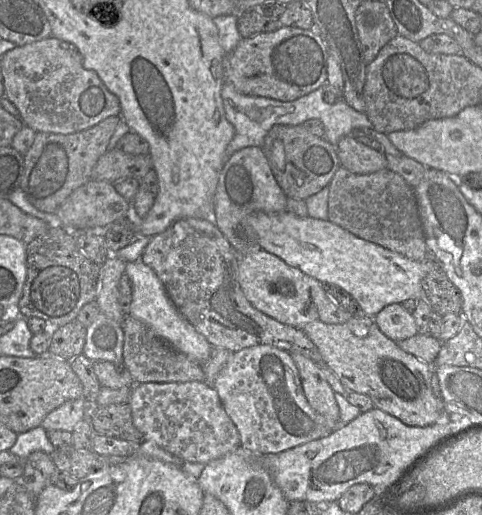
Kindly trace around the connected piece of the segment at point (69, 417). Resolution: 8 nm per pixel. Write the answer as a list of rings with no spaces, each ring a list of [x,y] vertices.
[[[83,398],[69,400],[51,411],[42,421],[46,431],[64,430],[72,432],[76,425],[87,419],[87,401]]]

